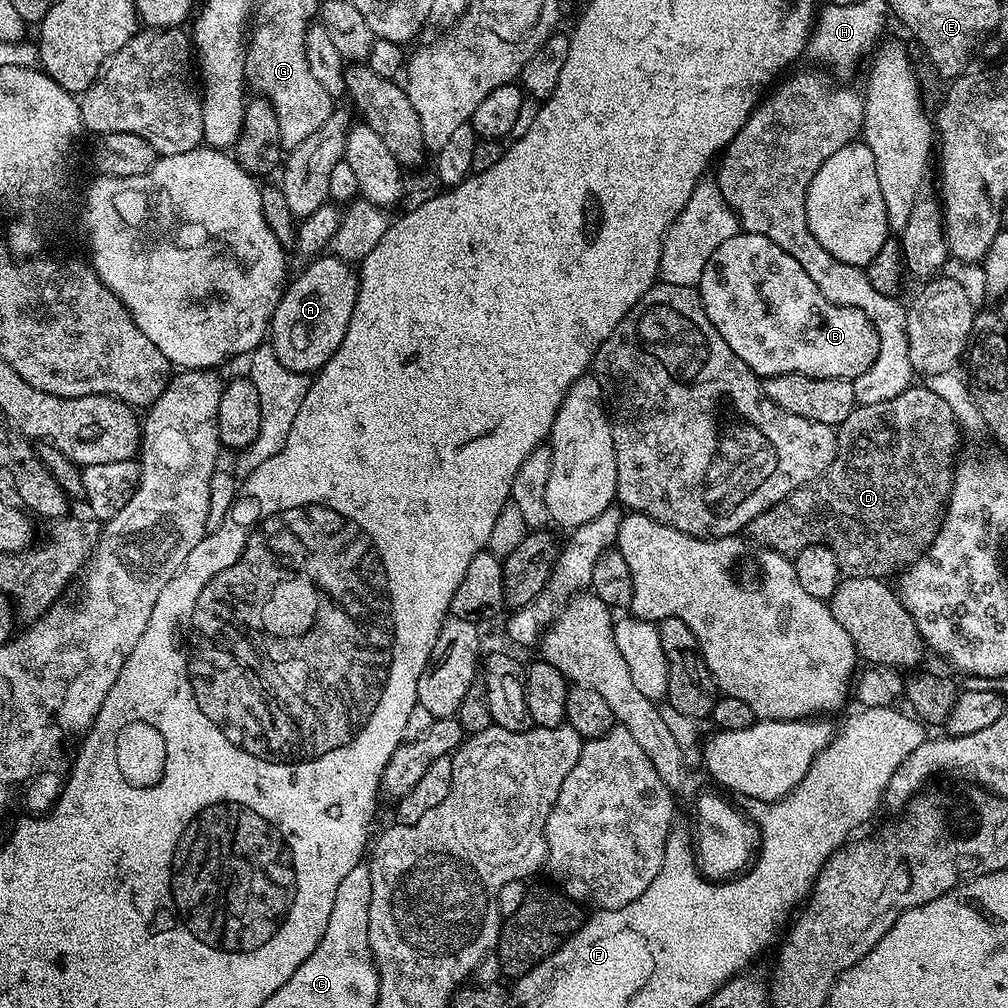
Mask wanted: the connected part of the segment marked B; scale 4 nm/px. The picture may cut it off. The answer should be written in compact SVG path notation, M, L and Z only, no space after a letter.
M741 230L734 238L726 238L726 242L710 254L698 291L714 330L726 338L726 346L761 378L797 372L814 378L853 381L858 374L870 370L874 358L878 358L878 334L870 318L866 318L862 310L830 302L822 290L814 286L810 274L798 266L797 260L790 258L782 246L770 242L770 238L762 238L762 234Z

